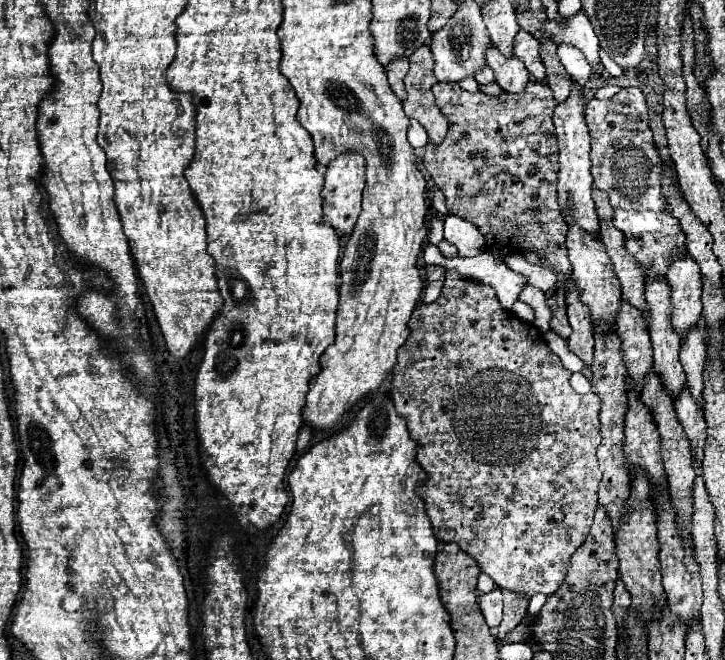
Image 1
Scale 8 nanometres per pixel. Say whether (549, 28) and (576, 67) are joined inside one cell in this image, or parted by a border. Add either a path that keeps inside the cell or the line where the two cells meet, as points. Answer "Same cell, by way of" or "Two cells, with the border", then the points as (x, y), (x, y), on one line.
Two cells, with the border (558, 46), (569, 44), (580, 49), (583, 55), (585, 55), (587, 63), (591, 66), (592, 74)

